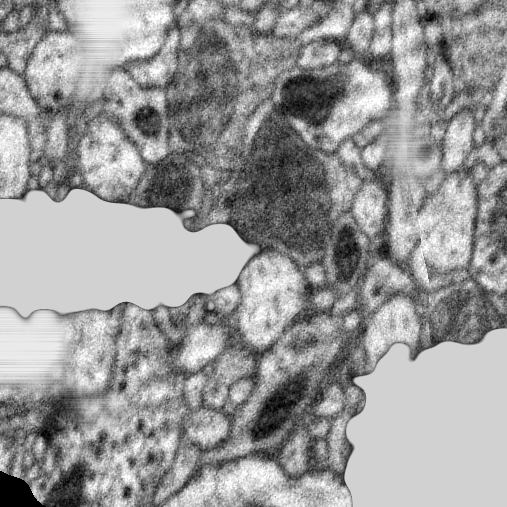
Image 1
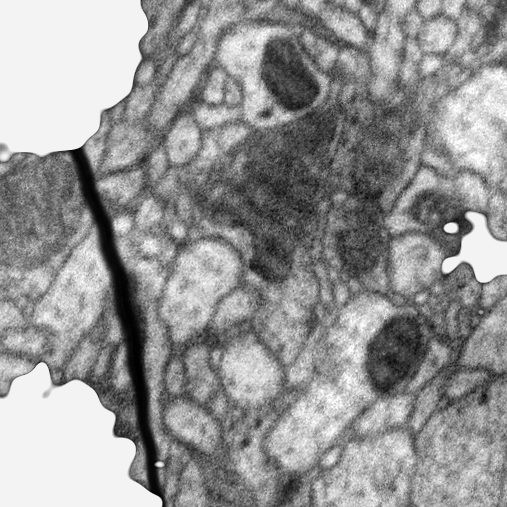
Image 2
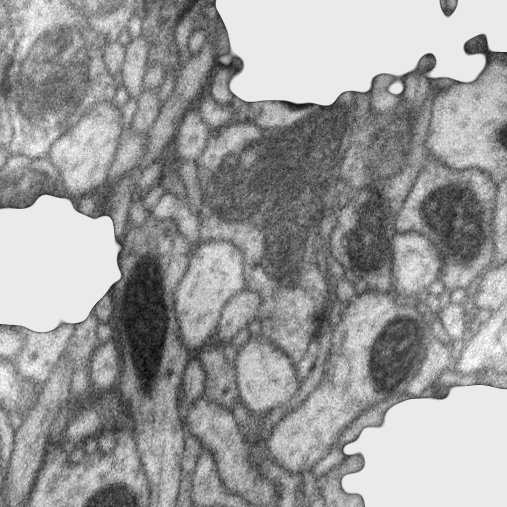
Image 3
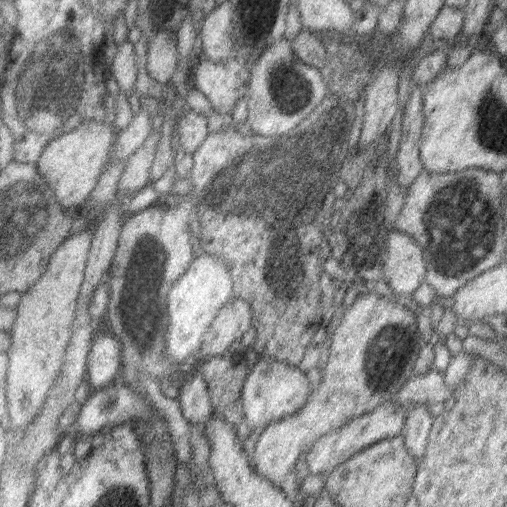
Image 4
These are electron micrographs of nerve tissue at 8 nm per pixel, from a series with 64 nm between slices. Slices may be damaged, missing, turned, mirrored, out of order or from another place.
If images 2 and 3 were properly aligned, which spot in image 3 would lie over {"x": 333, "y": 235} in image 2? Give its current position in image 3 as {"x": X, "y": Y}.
{"x": 343, "y": 233}

